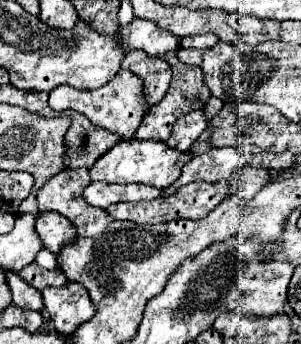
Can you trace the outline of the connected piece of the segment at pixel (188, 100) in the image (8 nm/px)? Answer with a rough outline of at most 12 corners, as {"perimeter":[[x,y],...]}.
{"perimeter":[[174,65],[164,99],[144,115],[136,139],[166,141],[176,117],[204,107],[200,67]]}

